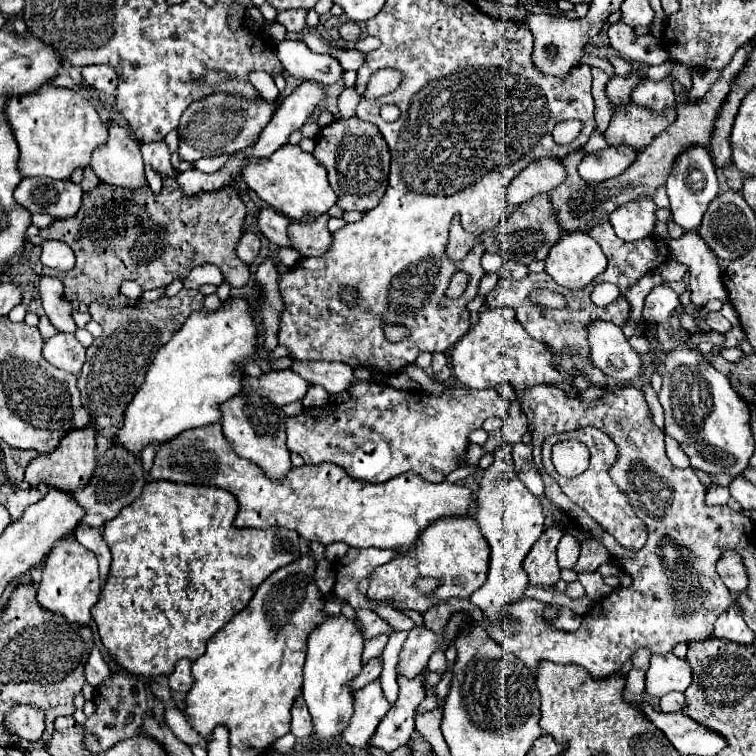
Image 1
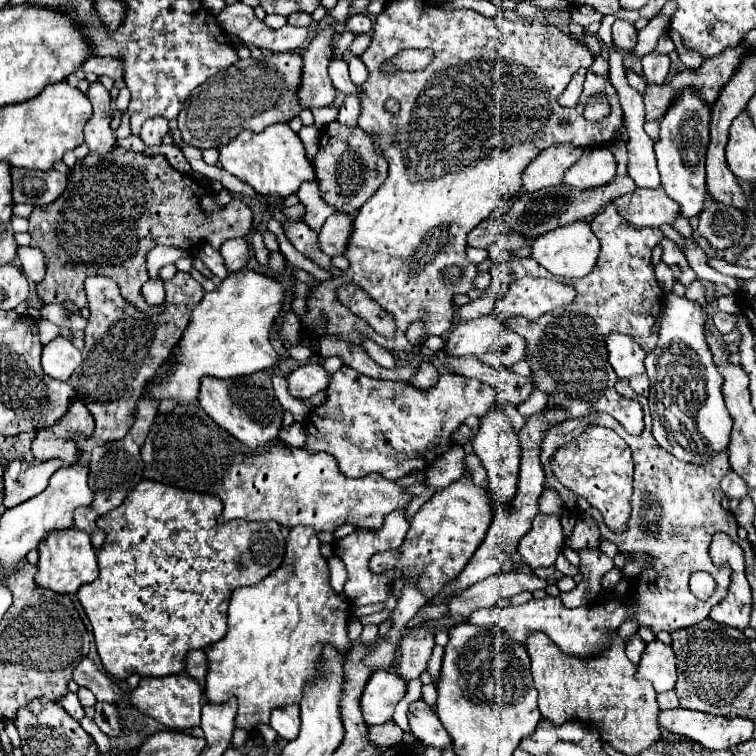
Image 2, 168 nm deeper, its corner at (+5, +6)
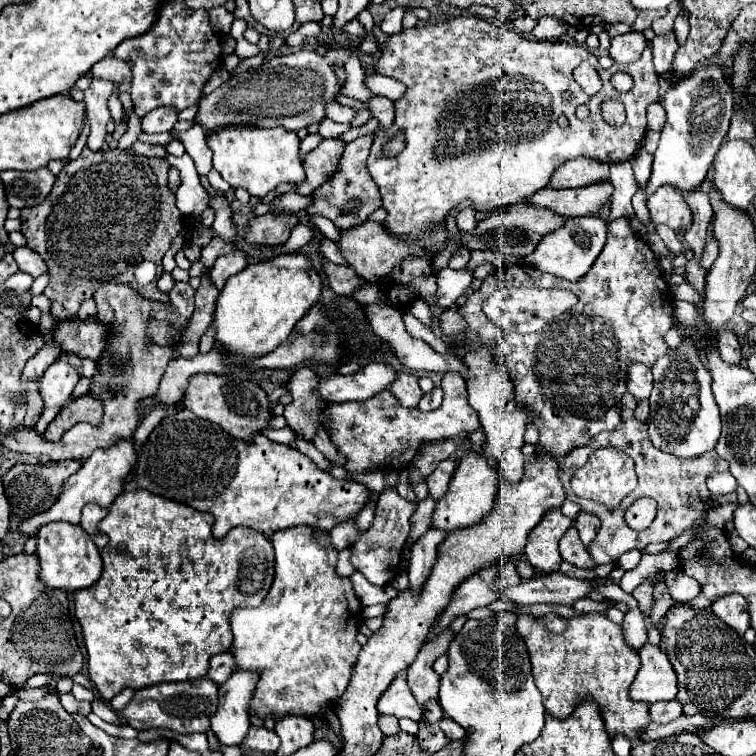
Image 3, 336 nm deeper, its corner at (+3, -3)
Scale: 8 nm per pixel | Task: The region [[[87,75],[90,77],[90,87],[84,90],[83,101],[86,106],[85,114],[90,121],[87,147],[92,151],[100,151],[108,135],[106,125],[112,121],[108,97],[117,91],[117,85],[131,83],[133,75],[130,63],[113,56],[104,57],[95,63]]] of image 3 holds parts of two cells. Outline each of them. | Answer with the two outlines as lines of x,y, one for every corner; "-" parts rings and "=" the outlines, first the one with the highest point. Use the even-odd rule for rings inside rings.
113,56
104,57
104,59
95,63
89,74
99,77
99,79
112,81
116,86
126,82
131,83
133,78
130,63
=
87,74
90,77
90,87
84,90
85,114
90,123
89,135
87,135
87,147
92,151
100,151
106,142
106,130
108,123
112,121
110,109
108,109
108,97
117,91
117,86
112,81
99,79
99,77

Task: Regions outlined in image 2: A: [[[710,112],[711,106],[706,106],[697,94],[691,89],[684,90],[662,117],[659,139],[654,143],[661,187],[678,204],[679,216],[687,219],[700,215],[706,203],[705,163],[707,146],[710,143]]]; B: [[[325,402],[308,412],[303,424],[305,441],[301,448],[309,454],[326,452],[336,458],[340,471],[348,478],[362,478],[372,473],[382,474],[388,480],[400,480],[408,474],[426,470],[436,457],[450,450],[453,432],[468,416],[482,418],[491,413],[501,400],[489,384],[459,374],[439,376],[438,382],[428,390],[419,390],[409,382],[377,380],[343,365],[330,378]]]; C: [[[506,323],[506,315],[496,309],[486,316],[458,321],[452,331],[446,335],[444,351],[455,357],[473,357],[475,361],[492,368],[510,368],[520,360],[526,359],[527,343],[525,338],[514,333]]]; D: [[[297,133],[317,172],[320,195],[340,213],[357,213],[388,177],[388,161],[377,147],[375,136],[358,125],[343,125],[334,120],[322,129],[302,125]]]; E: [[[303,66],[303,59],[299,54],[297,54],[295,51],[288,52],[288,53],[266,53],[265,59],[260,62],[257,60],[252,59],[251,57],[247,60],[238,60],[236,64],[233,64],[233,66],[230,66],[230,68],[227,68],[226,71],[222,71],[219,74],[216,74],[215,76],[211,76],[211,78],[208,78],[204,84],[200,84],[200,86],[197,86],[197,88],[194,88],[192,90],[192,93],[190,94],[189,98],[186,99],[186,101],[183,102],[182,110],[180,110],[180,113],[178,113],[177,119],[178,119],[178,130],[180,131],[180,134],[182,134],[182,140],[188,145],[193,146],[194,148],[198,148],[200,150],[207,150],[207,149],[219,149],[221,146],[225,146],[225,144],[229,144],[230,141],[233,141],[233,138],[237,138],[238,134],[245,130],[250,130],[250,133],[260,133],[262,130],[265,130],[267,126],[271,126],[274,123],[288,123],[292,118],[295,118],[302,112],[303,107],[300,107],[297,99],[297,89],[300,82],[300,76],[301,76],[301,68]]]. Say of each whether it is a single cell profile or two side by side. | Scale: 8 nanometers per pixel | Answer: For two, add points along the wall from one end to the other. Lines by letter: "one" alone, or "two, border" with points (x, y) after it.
A: one
B: one
C: one
D: two, border (320, 129), (317, 150), (312, 160)
E: one

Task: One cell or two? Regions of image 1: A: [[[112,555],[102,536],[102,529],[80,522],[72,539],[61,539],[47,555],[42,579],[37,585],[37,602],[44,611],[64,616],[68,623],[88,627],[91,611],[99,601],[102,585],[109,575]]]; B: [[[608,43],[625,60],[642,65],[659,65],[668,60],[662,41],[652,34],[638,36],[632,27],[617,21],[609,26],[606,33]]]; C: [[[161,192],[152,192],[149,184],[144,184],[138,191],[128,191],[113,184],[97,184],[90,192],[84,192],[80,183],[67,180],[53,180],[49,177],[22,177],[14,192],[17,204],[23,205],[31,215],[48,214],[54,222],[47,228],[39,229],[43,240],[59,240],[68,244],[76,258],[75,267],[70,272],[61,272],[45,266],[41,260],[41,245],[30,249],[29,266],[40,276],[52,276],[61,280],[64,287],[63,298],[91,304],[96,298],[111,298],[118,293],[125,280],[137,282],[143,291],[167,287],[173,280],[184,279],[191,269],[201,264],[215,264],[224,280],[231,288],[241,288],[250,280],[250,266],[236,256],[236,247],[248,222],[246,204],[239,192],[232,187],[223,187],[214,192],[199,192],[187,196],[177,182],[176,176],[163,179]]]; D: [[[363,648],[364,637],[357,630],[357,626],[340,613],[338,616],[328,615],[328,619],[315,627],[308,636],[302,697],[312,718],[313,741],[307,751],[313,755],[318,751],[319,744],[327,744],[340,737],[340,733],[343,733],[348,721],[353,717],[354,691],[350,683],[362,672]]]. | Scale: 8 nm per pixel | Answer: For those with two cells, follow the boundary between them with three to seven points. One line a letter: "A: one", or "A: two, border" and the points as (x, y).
A: two, border (72, 538), (86, 547), (96, 558), (99, 579), (102, 584)
B: one
C: two, border (83, 193), (80, 205), (75, 213), (69, 217), (54, 219)
D: one

